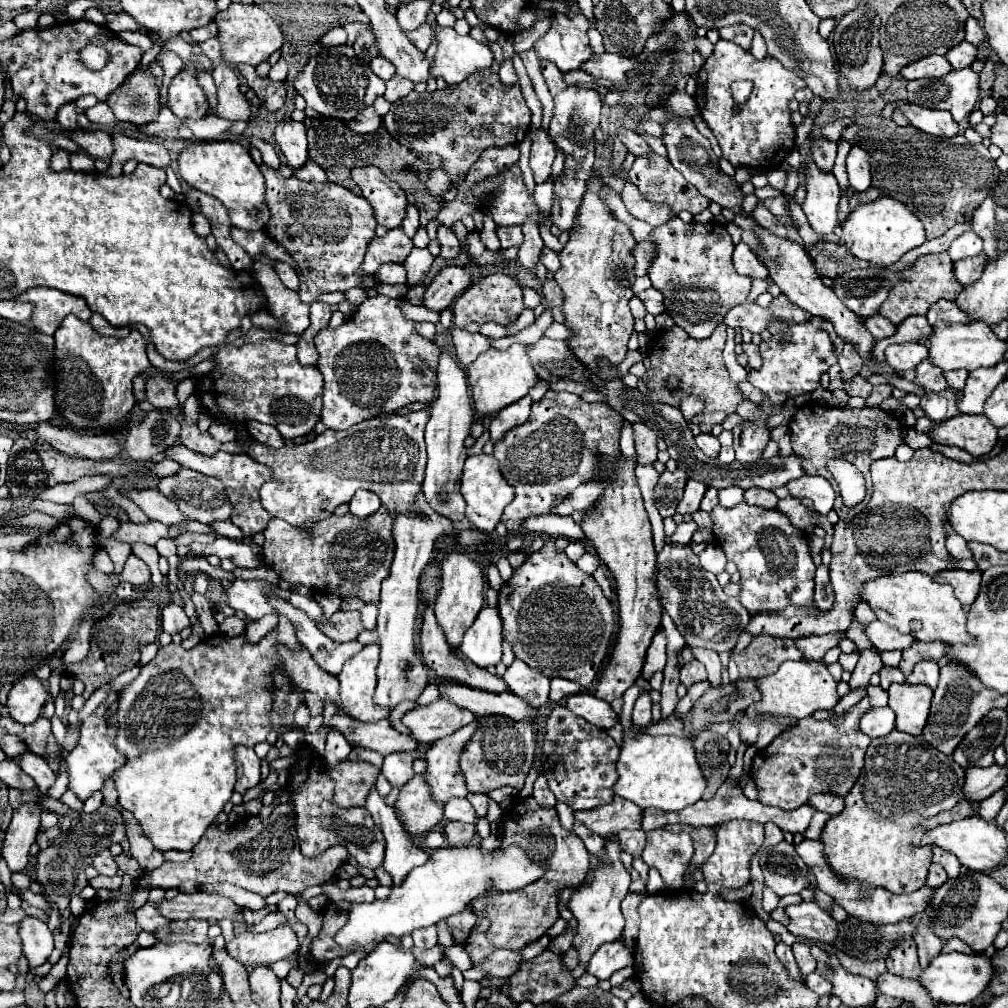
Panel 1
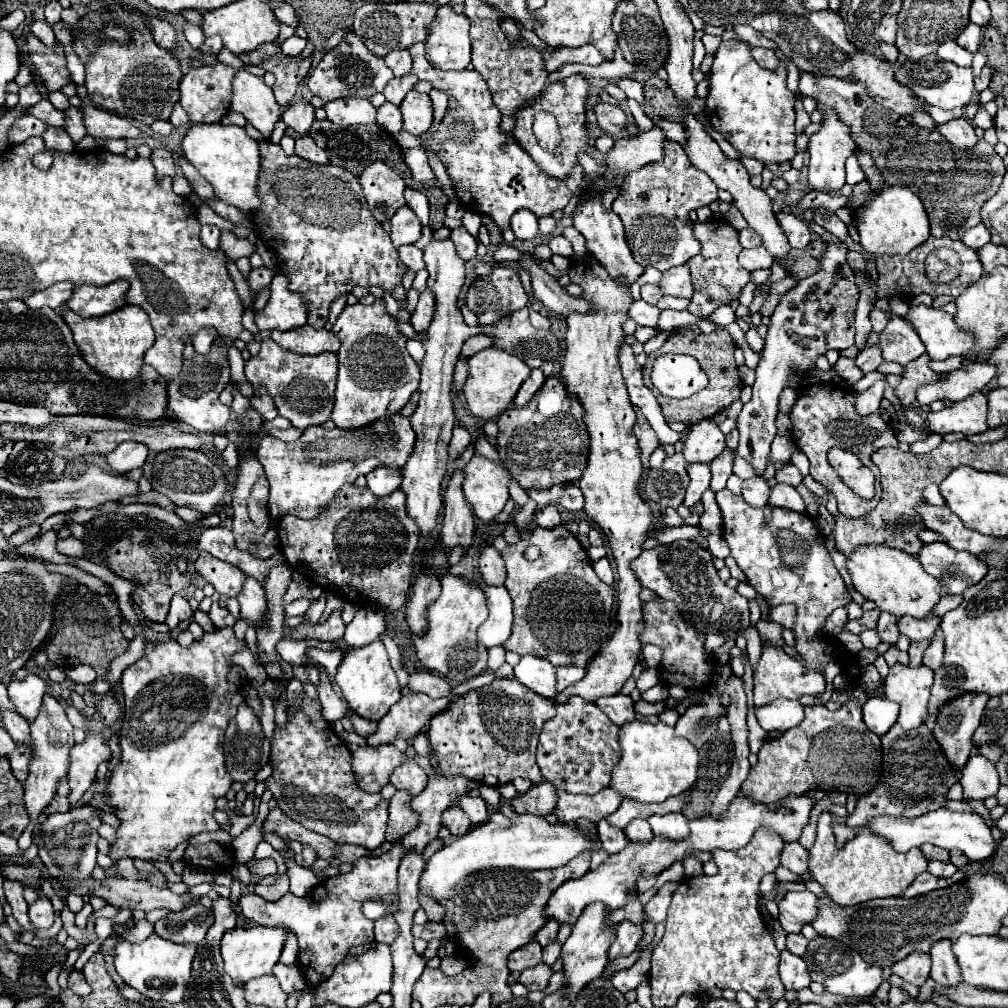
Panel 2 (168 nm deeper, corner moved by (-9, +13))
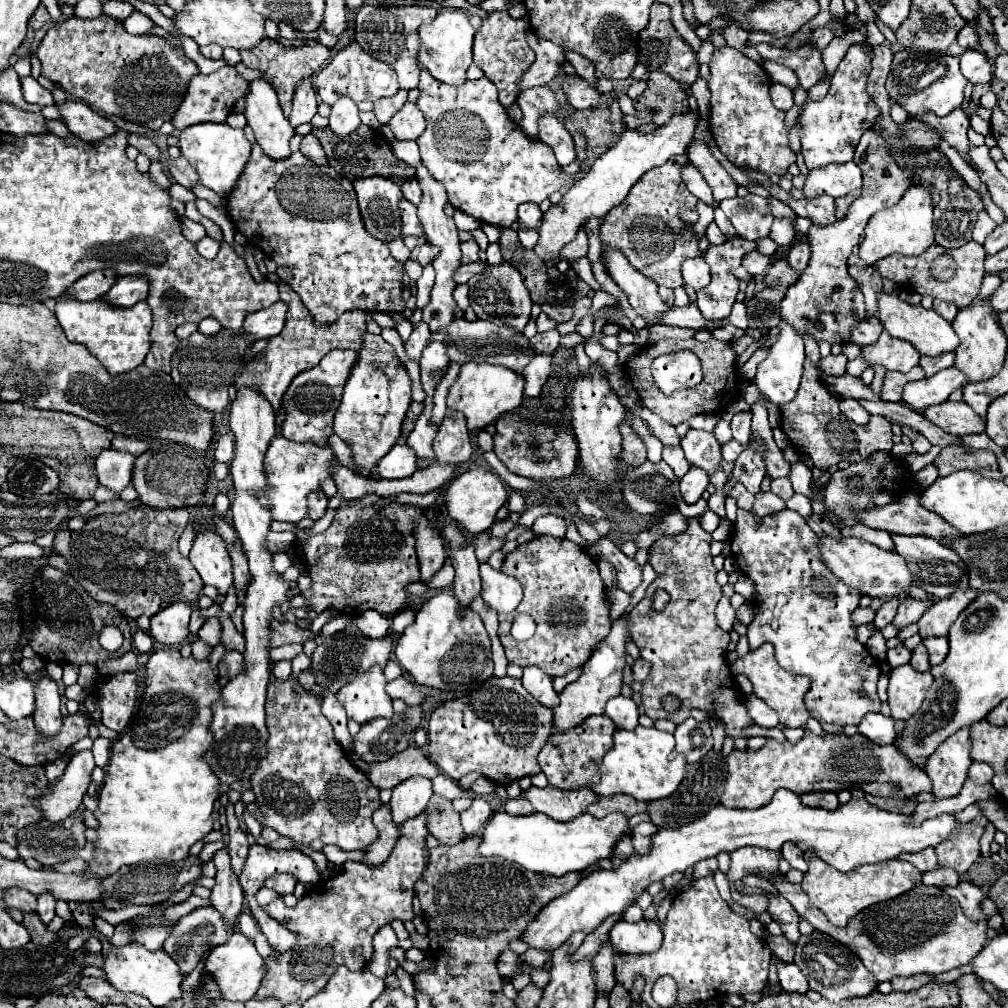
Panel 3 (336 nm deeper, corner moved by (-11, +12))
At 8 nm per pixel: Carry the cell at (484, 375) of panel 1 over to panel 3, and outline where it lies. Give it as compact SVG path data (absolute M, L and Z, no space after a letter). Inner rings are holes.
M470 361L462 365L460 377L450 387L448 409L462 411L466 415L468 431L476 431L494 423L504 413L514 411L522 403L522 397L524 397L524 377L520 373L506 369L502 365Z

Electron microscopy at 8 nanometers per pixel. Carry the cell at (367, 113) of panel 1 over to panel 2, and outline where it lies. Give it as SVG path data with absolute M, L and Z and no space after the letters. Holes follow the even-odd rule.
M356 98L328 102L326 114L334 126L358 126L376 122L376 108L368 100Z

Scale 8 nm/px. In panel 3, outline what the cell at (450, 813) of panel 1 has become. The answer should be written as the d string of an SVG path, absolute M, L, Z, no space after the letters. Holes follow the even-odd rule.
M476 797L474 803L472 803L472 807L460 813L464 833L466 833L466 835L478 835L478 833L482 831L484 823L490 819L490 813L492 813L492 811L490 811L490 805L488 805L484 799Z

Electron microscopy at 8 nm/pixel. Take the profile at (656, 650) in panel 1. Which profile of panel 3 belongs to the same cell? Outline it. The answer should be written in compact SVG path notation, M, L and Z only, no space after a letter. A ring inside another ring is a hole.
M636 659L636 661L634 661L632 671L634 671L634 679L636 679L636 681L644 681L644 679L648 677L650 663L648 663L648 661L644 661L644 659Z

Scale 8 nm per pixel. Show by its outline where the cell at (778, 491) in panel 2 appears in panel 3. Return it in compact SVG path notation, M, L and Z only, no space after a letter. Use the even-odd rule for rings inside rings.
M768 491L768 493L758 493L758 497L756 497L756 503L754 503L754 507L752 507L752 513L756 513L756 515L770 515L770 513L776 513L776 511L782 511L786 507L786 503L778 497L778 495L774 495L772 491Z

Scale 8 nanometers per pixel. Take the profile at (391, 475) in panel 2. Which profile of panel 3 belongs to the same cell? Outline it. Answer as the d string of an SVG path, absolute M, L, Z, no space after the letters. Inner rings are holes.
M396 443L376 467L382 479L404 479L416 471L416 453L406 443Z

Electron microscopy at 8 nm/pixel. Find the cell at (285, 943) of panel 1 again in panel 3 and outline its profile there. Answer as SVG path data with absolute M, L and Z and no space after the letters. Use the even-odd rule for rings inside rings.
M234 931L224 945L218 945L218 949L210 951L206 959L206 973L210 973L218 981L222 997L226 1001L248 1001L250 997L256 995L260 987L260 981L266 973L266 963L258 955L254 943L240 931Z

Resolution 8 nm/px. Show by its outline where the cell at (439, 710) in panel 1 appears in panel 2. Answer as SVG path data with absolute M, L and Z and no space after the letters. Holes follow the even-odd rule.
M406 694L402 696L388 714L378 722L374 734L366 736L366 744L370 748L378 748L384 744L392 744L402 738L410 742L416 734L420 734L436 712L442 712L450 700L446 698L430 698L424 694Z

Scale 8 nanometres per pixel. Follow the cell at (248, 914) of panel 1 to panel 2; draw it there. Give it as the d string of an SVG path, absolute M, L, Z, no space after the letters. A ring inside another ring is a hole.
M286 874L278 876L276 882L270 884L270 886L256 884L256 886L254 886L254 892L260 894L262 898L266 898L266 900L280 900L280 898L288 892L288 876L286 876Z

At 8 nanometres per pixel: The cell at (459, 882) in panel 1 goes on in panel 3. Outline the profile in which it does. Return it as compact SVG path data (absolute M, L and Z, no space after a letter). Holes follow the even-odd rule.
M494 813L494 817L484 825L478 853L484 857L502 857L506 861L520 863L524 869L534 873L566 875L570 871L584 871L598 859L610 857L614 843L624 833L630 833L628 817L620 813L612 813L602 819L596 819L586 813L568 823L558 823L542 813L526 817Z

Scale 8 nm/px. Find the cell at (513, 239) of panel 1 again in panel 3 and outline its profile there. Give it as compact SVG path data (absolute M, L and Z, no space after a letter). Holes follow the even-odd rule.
M522 203L518 207L518 223L524 229L538 229L542 223L542 211L534 203Z

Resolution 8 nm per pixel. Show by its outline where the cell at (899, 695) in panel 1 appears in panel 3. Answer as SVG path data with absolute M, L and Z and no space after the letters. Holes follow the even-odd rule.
M910 665L892 669L888 685L888 705L892 709L892 717L900 721L910 721L910 717L918 713L930 685L930 671L920 673Z

